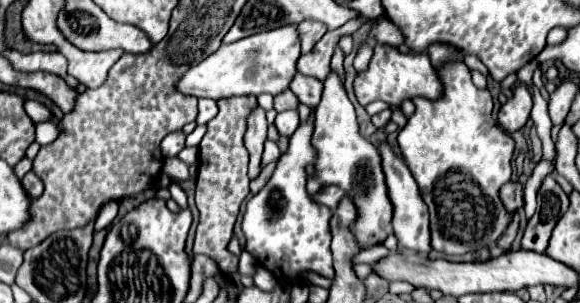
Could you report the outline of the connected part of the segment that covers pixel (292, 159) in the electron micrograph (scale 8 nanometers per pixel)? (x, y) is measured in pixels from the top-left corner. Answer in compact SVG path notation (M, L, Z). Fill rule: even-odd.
M315 107L307 121L289 137L289 149L277 161L277 167L265 187L247 201L241 231L245 235L245 251L251 253L261 267L271 271L275 279L299 283L305 273L333 277L331 259L331 209L315 203L307 193L307 165L315 163L315 147L311 147L311 127L315 125ZM273 193L281 193L283 207L277 211Z

